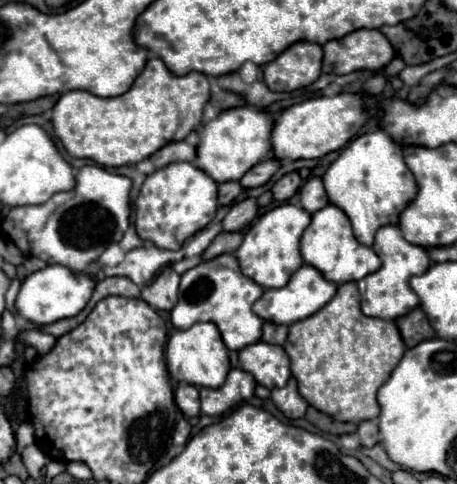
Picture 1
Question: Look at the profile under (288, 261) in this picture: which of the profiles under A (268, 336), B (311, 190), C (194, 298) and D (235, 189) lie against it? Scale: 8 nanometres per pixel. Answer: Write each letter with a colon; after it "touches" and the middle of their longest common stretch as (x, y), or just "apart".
A: apart
B: touches (304, 210)
C: touches (245, 275)
D: apart

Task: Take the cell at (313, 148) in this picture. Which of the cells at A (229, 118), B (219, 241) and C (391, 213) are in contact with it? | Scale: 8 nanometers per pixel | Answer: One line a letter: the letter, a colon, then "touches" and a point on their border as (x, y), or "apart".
A: touches (268, 135)
B: apart
C: touches (349, 141)

